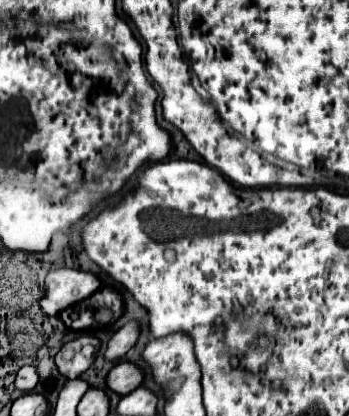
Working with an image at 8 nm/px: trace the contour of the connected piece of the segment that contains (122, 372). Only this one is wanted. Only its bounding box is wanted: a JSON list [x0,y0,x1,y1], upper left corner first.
[106,362,142,396]

